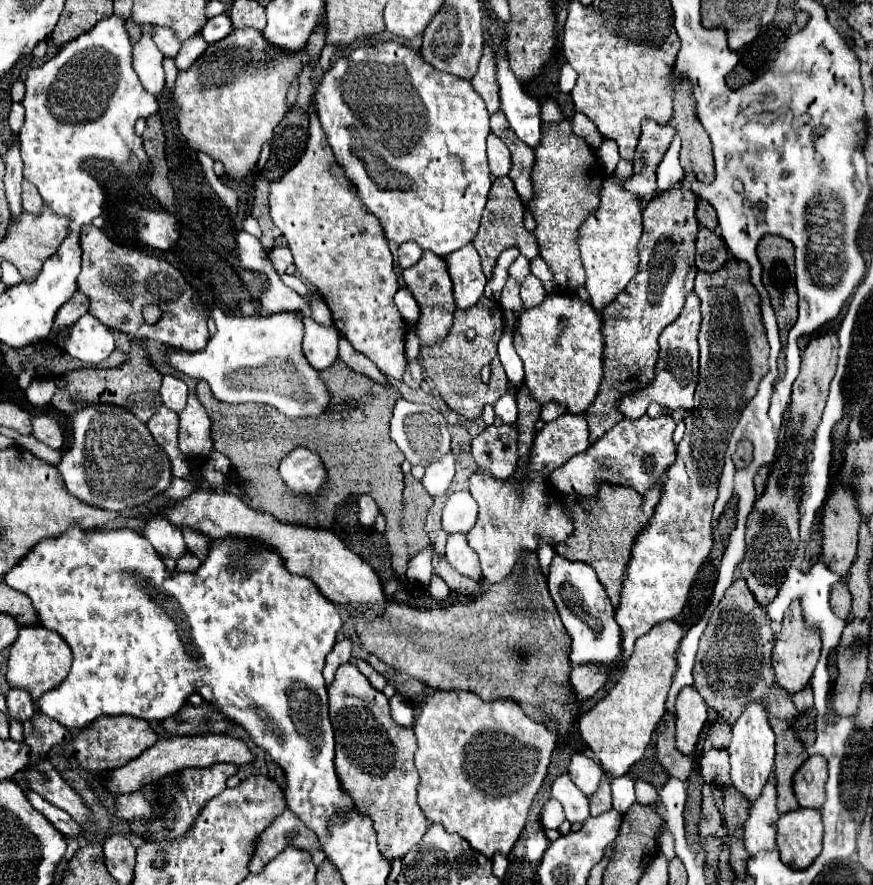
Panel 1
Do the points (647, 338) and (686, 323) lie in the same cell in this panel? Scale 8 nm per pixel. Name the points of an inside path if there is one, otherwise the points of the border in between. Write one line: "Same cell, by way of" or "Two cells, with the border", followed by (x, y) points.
Two cells, with the border (655, 377), (660, 335), (670, 323), (674, 323), (678, 319), (682, 309), (684, 309), (687, 298), (689, 298), (690, 293), (694, 292)

